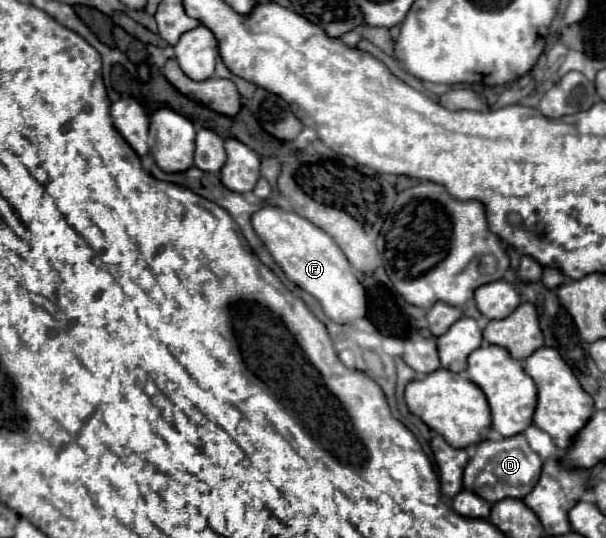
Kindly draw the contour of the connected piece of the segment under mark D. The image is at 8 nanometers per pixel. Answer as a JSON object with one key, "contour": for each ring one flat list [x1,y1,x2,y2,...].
{"contour":[[523,433,501,439,501,441,483,441,477,445,477,453,469,459,463,475,463,485,467,491,487,499,489,503,497,503,501,499,513,497,523,499,539,481,541,475,541,459,529,447]]}

